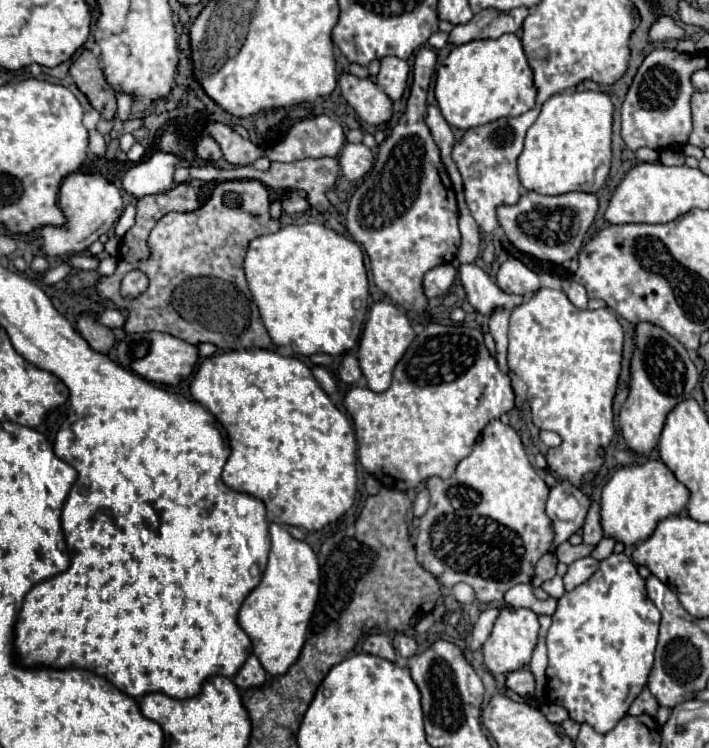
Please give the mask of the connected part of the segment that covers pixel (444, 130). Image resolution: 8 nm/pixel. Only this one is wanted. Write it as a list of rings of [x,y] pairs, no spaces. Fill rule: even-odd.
[[[429,106],[427,110],[427,116],[425,116],[425,124],[429,126],[437,146],[441,148],[441,160],[449,172],[449,178],[453,182],[455,188],[461,188],[461,176],[459,176],[459,170],[451,158],[451,150],[453,150],[453,144],[455,144],[455,138],[453,138],[453,132],[451,132],[451,126],[447,124],[447,120],[443,118],[441,110],[437,106]]]

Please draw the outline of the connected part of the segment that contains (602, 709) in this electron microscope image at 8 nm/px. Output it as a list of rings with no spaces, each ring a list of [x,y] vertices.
[[[613,552],[609,558],[599,562],[597,572],[587,582],[565,592],[557,600],[557,608],[551,618],[553,624],[547,634],[547,700],[565,706],[575,722],[587,722],[597,732],[609,732],[625,714],[623,702],[629,692],[627,674],[645,675],[644,681],[647,681],[654,663],[661,614],[647,596],[645,580],[639,576],[637,566],[627,554]]]

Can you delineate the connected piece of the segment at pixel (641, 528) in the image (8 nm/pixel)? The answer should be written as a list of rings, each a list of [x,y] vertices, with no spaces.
[[[647,460],[645,464],[639,464],[639,466],[623,466],[613,474],[613,478],[605,484],[605,488],[601,492],[601,524],[603,524],[603,532],[605,532],[605,536],[617,538],[625,546],[631,546],[635,542],[647,540],[647,536],[651,536],[651,532],[655,530],[659,520],[663,520],[665,516],[679,514],[687,506],[687,502],[689,502],[687,486],[683,486],[675,478],[675,474],[661,460]]]

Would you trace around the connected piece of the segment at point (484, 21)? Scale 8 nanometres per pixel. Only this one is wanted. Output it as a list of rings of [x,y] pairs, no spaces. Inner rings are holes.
[[[525,6],[513,8],[509,12],[485,8],[485,10],[477,12],[467,24],[453,26],[447,42],[451,46],[459,46],[459,44],[479,40],[479,38],[499,38],[507,32],[517,32],[521,28],[527,12],[529,12],[529,8],[525,8]]]

